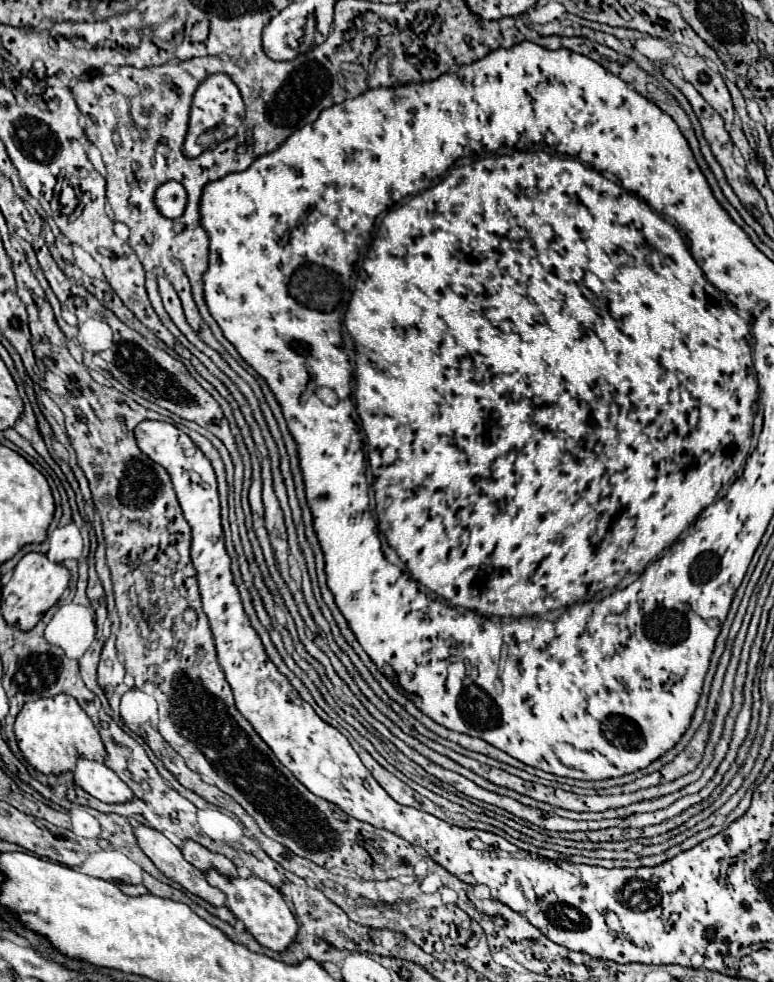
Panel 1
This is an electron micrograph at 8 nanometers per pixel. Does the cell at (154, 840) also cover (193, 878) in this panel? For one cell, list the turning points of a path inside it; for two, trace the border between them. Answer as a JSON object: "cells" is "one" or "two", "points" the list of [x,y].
{"cells":"one","points":[[175,862]]}

